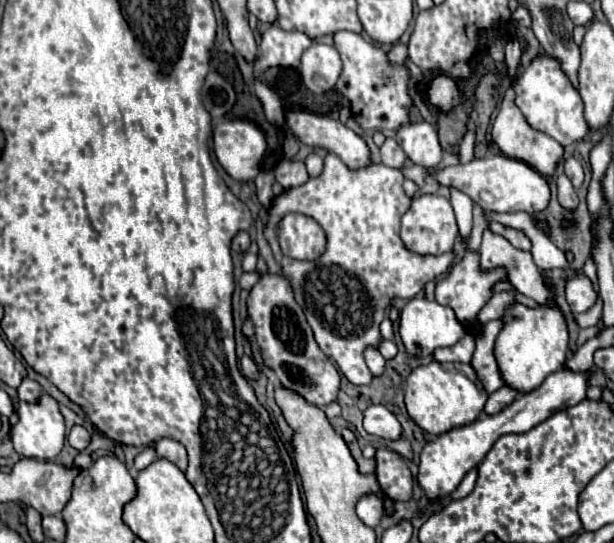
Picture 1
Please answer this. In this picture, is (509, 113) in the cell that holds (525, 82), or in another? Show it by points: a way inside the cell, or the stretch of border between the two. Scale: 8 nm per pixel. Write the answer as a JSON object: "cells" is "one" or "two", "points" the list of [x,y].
{"cells":"two","points":[[508,86],[514,90],[514,103],[523,113],[524,121],[527,121],[527,124],[533,130],[547,134],[548,137],[556,140],[566,149]]}

